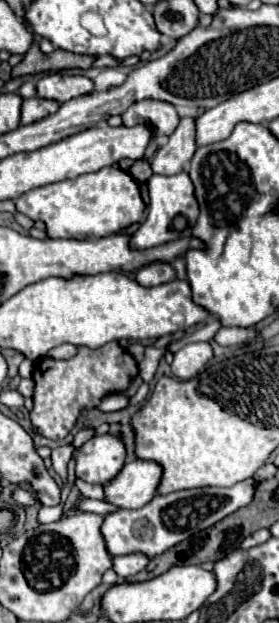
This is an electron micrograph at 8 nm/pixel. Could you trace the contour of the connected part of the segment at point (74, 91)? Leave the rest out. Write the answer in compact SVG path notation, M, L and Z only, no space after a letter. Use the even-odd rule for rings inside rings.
M48 74L38 82L38 96L64 104L72 98L94 92L94 82L86 76L60 76Z

